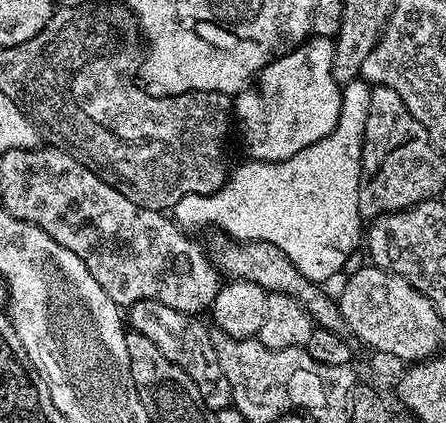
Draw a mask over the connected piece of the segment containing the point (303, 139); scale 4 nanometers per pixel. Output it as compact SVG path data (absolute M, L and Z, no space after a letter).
M311 36L298 49L280 56L260 71L257 82L262 89L262 102L258 102L250 88L243 89L233 99L232 114L237 125L238 122L242 125L242 142L253 161L288 160L334 131L342 107L342 91L332 76L333 55L331 39Z

